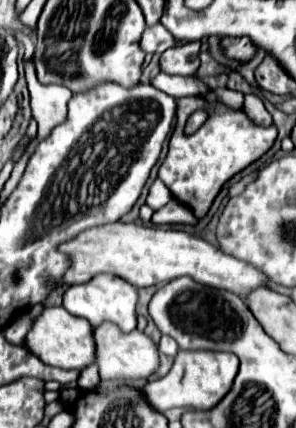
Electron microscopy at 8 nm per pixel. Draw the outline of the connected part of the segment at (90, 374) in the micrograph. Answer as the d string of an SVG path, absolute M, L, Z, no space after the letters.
M90 364L88 368L84 368L84 372L80 372L80 378L84 378L84 390L96 388L96 384L100 382L98 366L96 366L96 364Z

